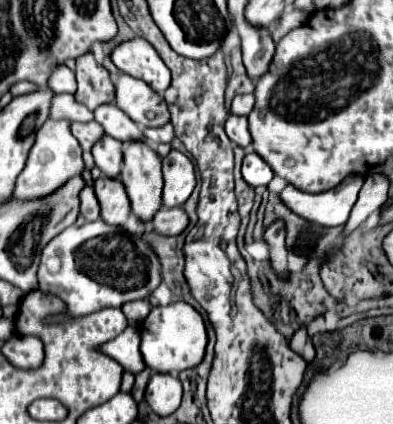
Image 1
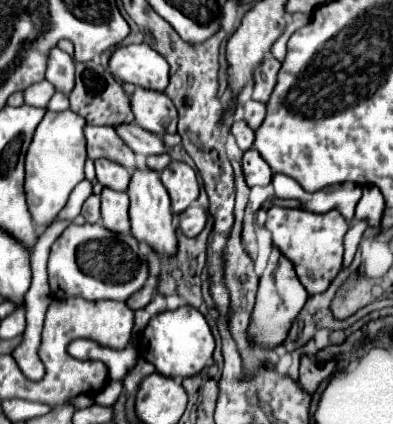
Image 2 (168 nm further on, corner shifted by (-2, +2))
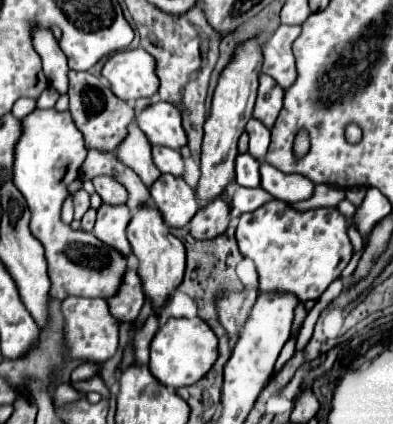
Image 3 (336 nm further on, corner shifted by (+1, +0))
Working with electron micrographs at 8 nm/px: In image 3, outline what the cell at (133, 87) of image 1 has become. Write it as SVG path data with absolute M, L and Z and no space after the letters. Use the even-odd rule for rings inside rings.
M153 102L135 118L147 140L155 146L181 148L187 144L185 130L181 126L181 112L169 102Z

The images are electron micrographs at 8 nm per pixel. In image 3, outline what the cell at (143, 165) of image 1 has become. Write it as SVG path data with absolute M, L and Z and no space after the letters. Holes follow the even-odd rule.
M145 204L141 206L141 210L137 210L127 226L127 238L131 244L133 254L139 260L139 276L143 280L143 288L147 298L153 302L153 310L159 312L161 304L167 300L167 294L171 290L175 290L181 280L183 280L183 272L185 272L185 246L179 238L175 238L169 228L165 226L165 220L161 218L161 212L151 206Z

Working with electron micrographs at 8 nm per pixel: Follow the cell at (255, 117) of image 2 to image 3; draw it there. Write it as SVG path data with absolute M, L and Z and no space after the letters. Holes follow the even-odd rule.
M251 118L245 130L249 134L249 154L263 160L269 146L269 128L263 126L263 122L257 122L257 118Z

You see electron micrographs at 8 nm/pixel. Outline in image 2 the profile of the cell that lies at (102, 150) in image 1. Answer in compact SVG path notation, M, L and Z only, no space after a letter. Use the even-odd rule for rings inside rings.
M98 160L96 162L96 180L104 188L126 192L128 184L130 184L130 178L132 178L132 174L126 168L110 164L108 160Z

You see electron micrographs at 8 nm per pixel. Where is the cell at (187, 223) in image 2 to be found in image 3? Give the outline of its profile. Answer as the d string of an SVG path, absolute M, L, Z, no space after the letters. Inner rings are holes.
M215 198L205 208L199 208L189 222L189 234L197 240L207 240L223 234L231 222L231 210L221 200Z

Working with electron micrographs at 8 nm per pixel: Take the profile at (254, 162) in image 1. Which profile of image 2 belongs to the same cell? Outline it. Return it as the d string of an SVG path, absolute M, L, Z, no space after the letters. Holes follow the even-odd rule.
M246 150L244 158L242 158L242 170L244 170L244 178L246 184L252 186L268 186L272 180L272 170L270 166L264 162L264 158L254 150Z

